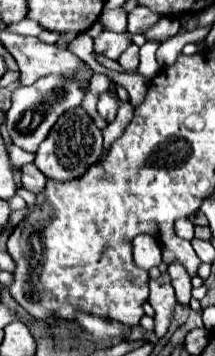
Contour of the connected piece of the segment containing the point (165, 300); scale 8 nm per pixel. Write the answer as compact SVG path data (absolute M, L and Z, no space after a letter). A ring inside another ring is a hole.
M161 274L157 280L149 280L149 304L155 310L155 334L161 338L175 314L177 298L167 274Z

